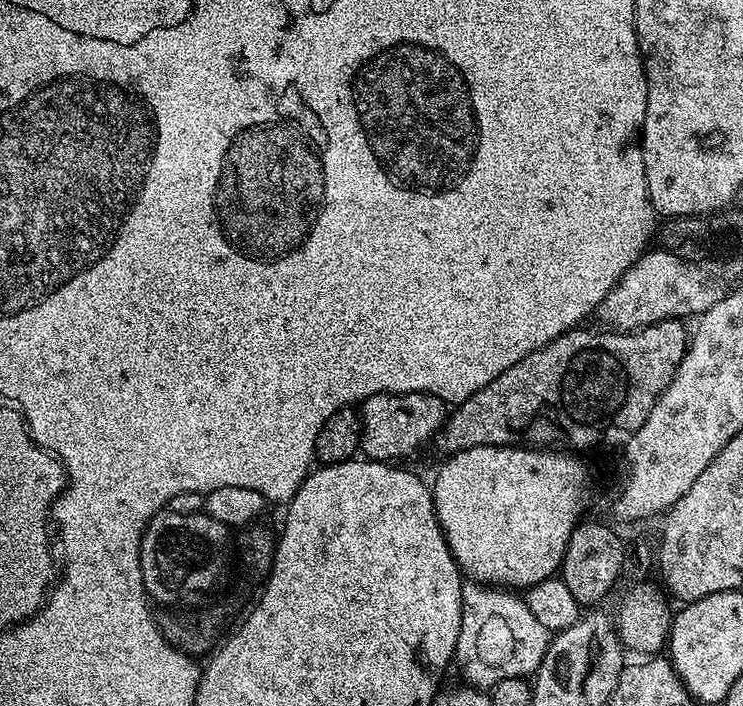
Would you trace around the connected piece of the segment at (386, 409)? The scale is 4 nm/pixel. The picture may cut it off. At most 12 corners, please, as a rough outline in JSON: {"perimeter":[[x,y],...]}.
{"perimeter":[[379,392],[358,408],[359,451],[400,462],[431,441],[446,405]]}

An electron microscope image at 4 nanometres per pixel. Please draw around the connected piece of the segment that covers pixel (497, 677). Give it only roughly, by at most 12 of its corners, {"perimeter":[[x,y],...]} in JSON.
{"perimeter":[[462,590],[455,663],[490,690],[540,668],[549,630],[523,599]]}

